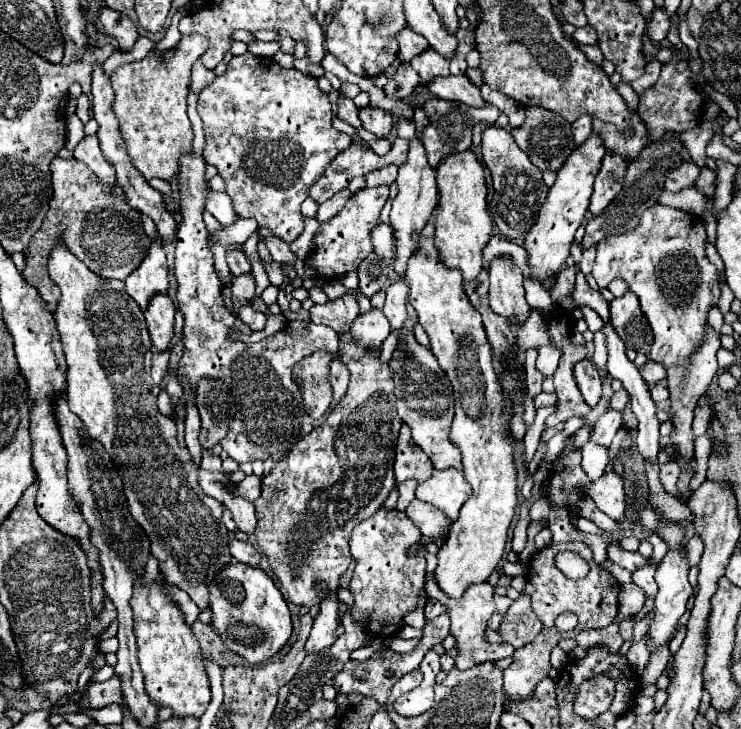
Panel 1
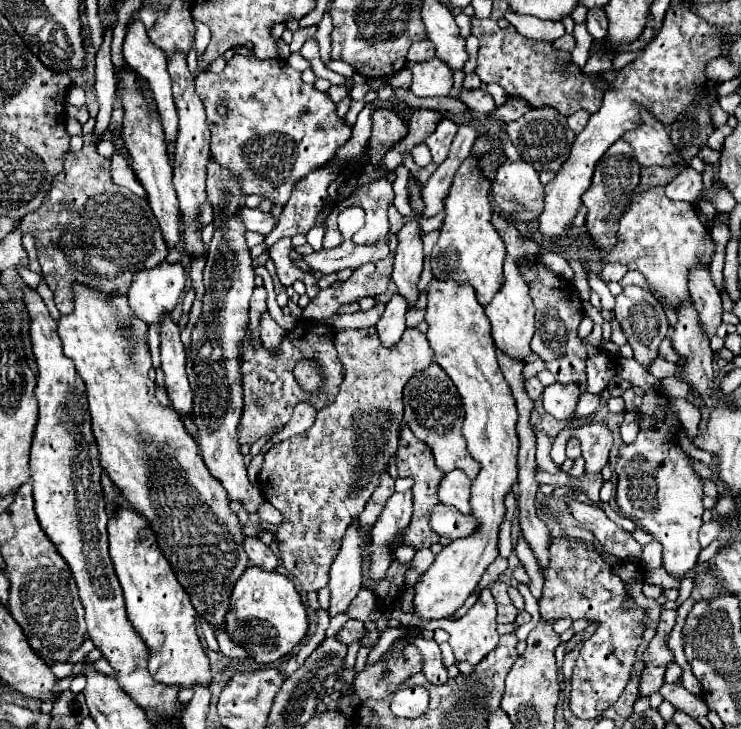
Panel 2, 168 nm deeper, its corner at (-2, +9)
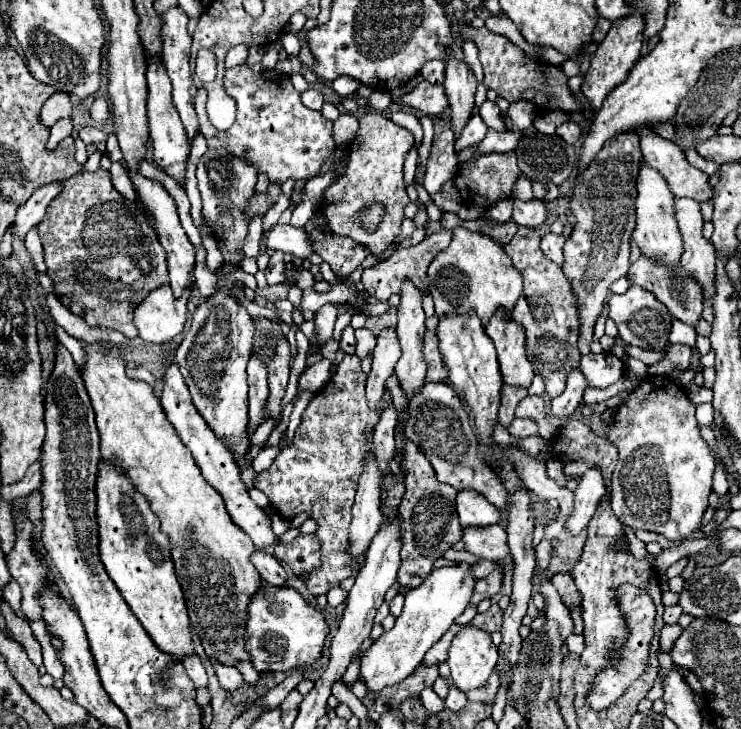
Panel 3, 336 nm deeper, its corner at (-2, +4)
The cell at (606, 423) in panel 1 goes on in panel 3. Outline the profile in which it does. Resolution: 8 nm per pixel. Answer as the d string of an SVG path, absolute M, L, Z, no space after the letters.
M598 468L588 470L584 474L582 482L578 484L578 488L574 490L574 510L564 524L564 528L570 532L570 536L578 536L588 526L604 492L606 492L606 488L604 488L600 470Z

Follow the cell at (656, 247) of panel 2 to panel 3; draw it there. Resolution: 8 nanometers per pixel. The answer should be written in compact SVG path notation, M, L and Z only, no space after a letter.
M644 162L640 164L640 172L636 178L636 188L638 188L638 196L636 196L636 228L632 232L632 240L636 240L636 244L640 246L642 254L654 260L662 260L668 264L674 264L680 260L682 256L682 236L676 224L676 216L674 216L674 196L668 190L666 180L652 170L650 166L644 166Z

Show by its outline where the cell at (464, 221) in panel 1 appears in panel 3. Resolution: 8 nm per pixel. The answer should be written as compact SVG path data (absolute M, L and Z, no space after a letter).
M466 228L454 230L450 246L442 250L430 264L428 278L428 292L434 296L438 318L448 314L466 314L474 310L484 326L496 310L504 310L504 314L510 314L522 294L520 272L512 266L512 260L508 258L508 254L504 254L502 246Z

